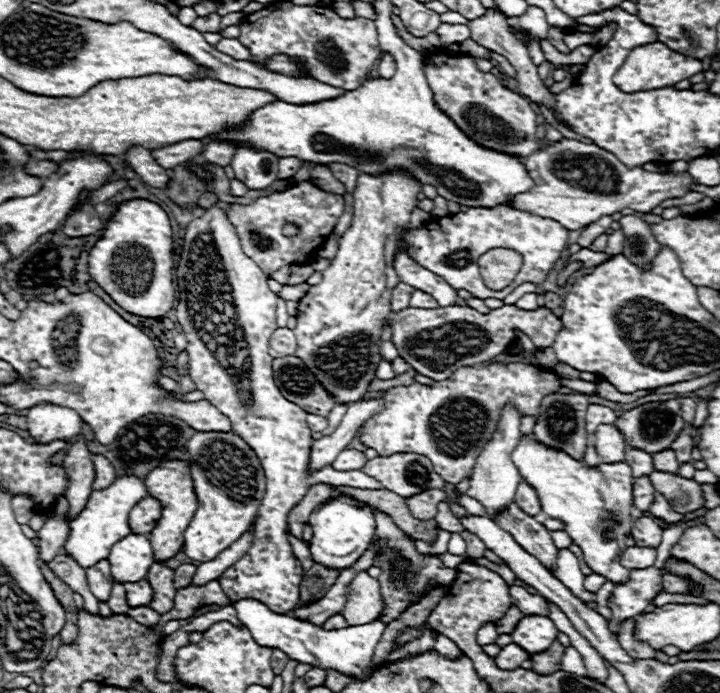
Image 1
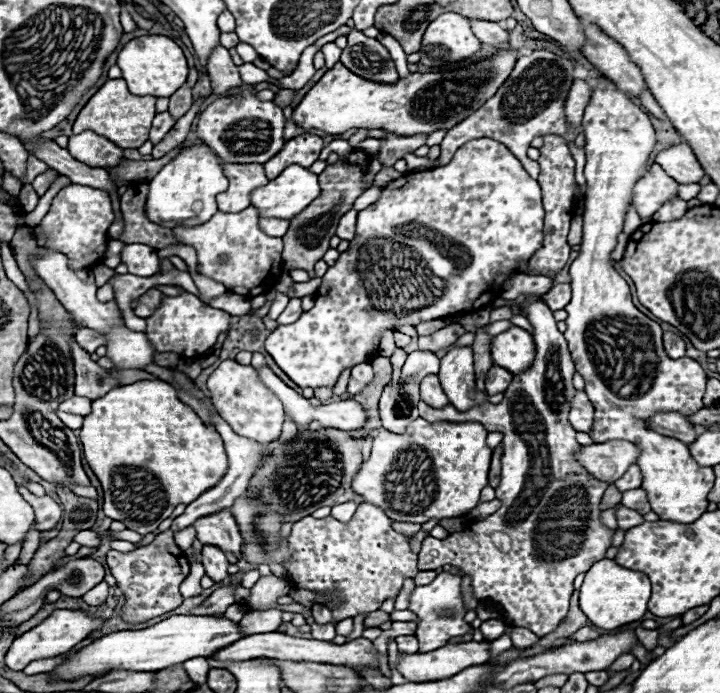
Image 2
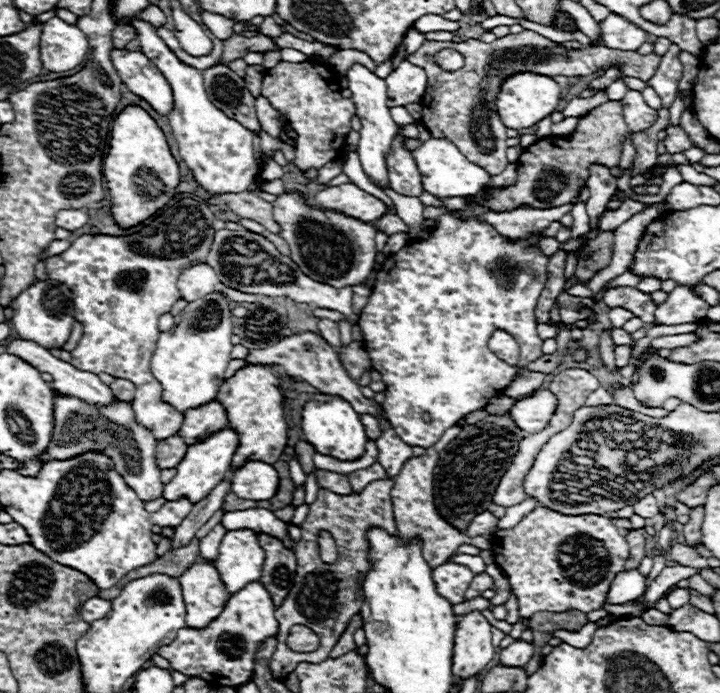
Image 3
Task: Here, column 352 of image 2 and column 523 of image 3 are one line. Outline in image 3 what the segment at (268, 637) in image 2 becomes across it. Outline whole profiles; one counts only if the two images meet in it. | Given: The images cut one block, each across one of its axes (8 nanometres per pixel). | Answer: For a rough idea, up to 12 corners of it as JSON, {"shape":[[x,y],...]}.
{"shape":[[512,642],[500,652],[504,666],[524,668],[534,654],[534,644]]}

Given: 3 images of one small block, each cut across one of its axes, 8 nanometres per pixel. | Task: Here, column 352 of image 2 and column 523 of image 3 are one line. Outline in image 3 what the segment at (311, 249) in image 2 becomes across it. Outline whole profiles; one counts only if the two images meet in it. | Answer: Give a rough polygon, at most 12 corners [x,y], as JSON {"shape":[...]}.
{"shape":[[622,102],[590,110],[570,136],[518,158],[518,182],[492,190],[496,212],[574,202],[588,166],[618,166]]}

